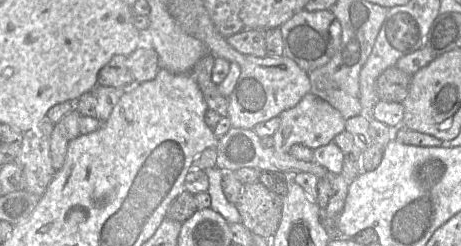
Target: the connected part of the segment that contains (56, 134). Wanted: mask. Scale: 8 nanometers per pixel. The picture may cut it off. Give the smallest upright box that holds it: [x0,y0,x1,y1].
[50,108,81,171]

